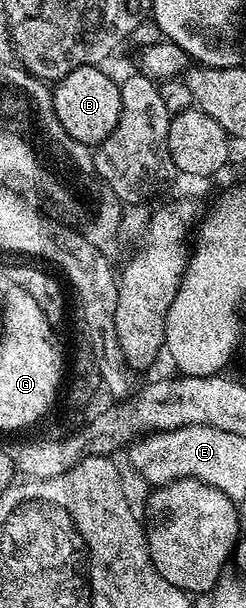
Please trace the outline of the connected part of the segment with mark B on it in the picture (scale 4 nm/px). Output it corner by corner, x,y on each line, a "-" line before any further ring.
83,66
55,83
52,90
54,114
74,136
74,140
85,144
98,144
110,132
114,132
114,124
118,124
120,115
120,88
117,79
107,78
100,66

